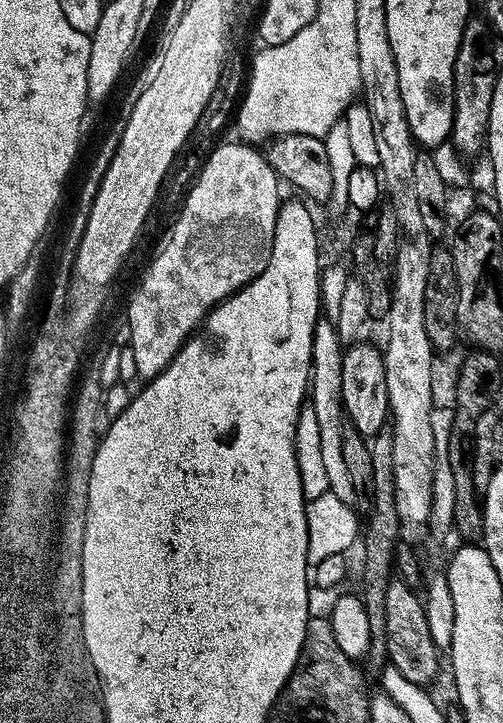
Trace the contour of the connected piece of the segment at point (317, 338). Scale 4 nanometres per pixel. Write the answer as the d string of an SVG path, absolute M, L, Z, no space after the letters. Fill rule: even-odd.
M321 318L316 322L316 329L312 335L312 371L310 373L310 406L314 410L315 417L318 418L318 430L322 434L322 459L326 470L326 482L328 491L334 493L342 502L355 505L356 491L354 482L350 479L350 474L346 467L346 462L342 459L342 434L340 431L346 426L345 413L341 407L342 398L342 360L345 349L336 332L336 325L331 319Z

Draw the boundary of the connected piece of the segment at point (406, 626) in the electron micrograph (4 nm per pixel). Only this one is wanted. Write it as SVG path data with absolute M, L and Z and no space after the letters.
M392 578L388 581L388 589L384 595L384 618L382 627L384 627L384 640L388 643L388 660L391 667L410 682L421 686L428 686L428 683L440 672L440 658L442 652L436 648L435 642L431 640L429 623L424 613L424 601L416 593L414 588L400 579Z

